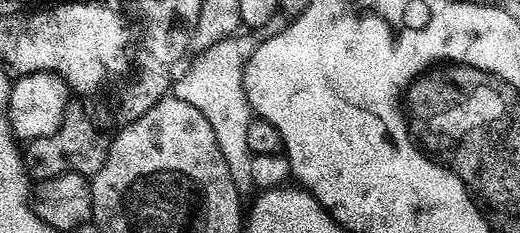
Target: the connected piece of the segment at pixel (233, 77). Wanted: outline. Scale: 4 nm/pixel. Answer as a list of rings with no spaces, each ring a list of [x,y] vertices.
[[[243,34],[222,38],[213,46],[203,47],[199,51],[200,55],[193,60],[192,67],[175,79],[174,94],[186,100],[186,104],[194,104],[194,108],[206,116],[210,128],[214,130],[214,140],[218,140],[218,148],[222,148],[222,156],[226,156],[226,168],[230,168],[230,180],[234,188],[238,188],[241,196],[248,196],[248,193],[253,193],[254,187],[250,180],[250,160],[253,154],[246,144],[246,128],[254,115],[244,91],[244,69],[258,42],[250,35]]]

